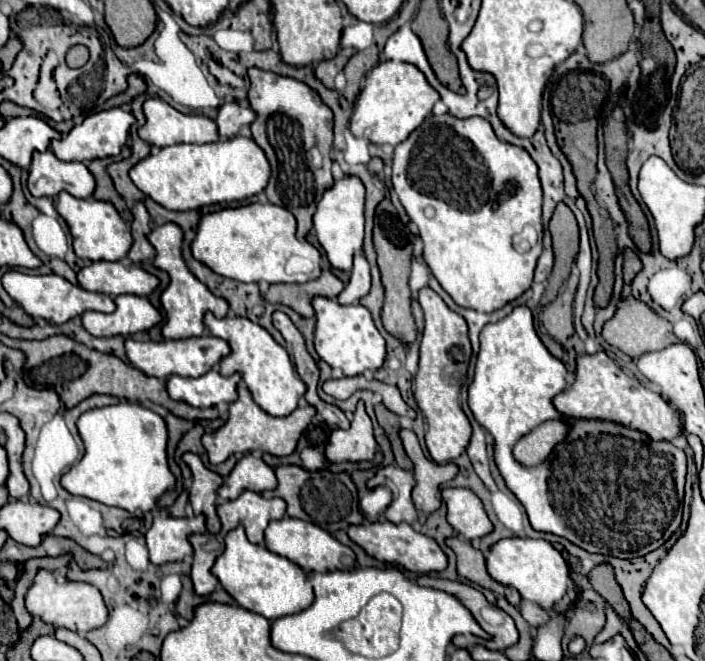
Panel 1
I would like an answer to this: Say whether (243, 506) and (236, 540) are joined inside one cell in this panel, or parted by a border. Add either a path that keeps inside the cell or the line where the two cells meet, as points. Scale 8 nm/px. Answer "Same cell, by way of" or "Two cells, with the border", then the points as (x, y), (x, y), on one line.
Two cells, with the border (222, 541), (230, 531), (242, 526), (247, 538), (251, 542), (255, 544), (264, 543)

